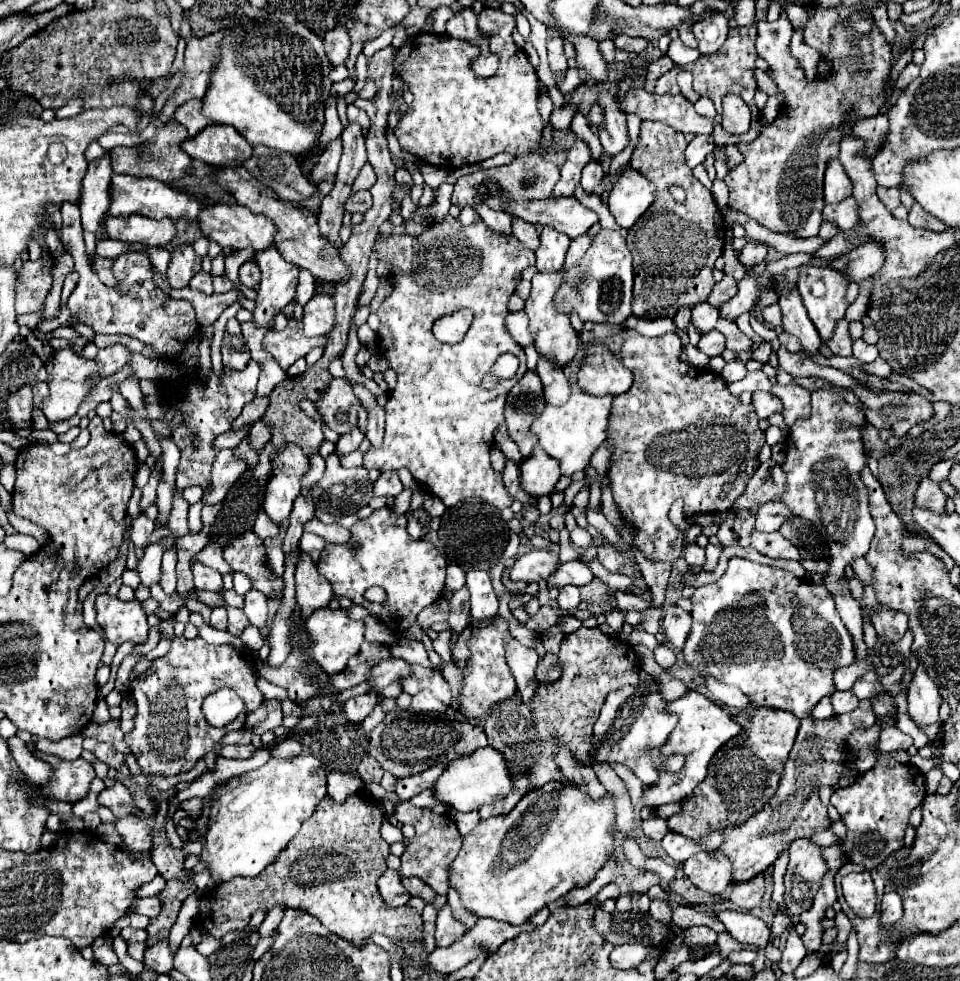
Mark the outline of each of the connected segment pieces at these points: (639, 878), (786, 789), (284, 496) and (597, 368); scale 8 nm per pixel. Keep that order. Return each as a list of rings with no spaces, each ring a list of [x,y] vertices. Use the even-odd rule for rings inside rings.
[[[638,873],[638,875],[634,875],[632,877],[632,881],[628,883],[630,885],[630,889],[634,891],[634,893],[638,893],[638,895],[642,895],[642,893],[646,893],[652,885],[656,885],[656,883],[660,883],[660,879],[658,879],[658,875],[654,875],[654,873]]]
[[[868,699],[860,701],[852,713],[834,715],[824,720],[802,719],[796,743],[784,765],[780,787],[774,797],[746,823],[734,829],[724,829],[724,843],[720,849],[732,861],[734,881],[748,881],[754,875],[764,873],[794,839],[812,837],[832,827],[832,819],[828,817],[826,805],[818,797],[818,789],[822,785],[838,785],[842,769],[850,763],[846,753],[848,735],[856,729],[870,729],[874,723],[876,715]]]
[[[286,447],[280,455],[274,455],[272,477],[264,495],[264,511],[276,525],[288,519],[292,503],[300,495],[302,477],[308,471],[310,461],[300,447]]]
[[[596,345],[586,355],[586,363],[578,373],[578,385],[582,387],[582,391],[596,397],[604,395],[616,397],[620,395],[620,389],[624,391],[630,389],[632,373],[610,351]]]

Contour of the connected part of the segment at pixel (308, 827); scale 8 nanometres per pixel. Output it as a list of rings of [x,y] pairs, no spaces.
[[[362,791],[350,795],[340,805],[334,803],[330,797],[324,797],[316,813],[308,819],[308,823],[304,823],[292,843],[288,843],[288,847],[280,853],[276,863],[268,865],[256,877],[236,877],[204,893],[200,903],[200,925],[206,929],[206,933],[214,937],[224,937],[234,929],[246,929],[254,911],[280,905],[300,909],[318,917],[330,931],[344,937],[346,941],[352,941],[352,945],[356,947],[364,947],[366,943],[370,943],[372,933],[380,933],[396,941],[408,941],[412,945],[420,943],[418,939],[412,939],[408,935],[418,935],[418,931],[422,929],[422,913],[418,909],[412,909],[410,905],[388,907],[376,885],[380,869],[386,869],[386,857],[390,855],[390,845],[380,837],[382,821],[384,813],[380,809],[380,803]]]

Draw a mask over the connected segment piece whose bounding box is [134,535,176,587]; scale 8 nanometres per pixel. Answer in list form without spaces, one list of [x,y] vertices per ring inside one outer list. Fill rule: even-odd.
[[[174,535],[170,537],[164,537],[160,543],[152,543],[146,551],[144,551],[144,557],[138,559],[138,565],[134,567],[134,571],[138,573],[142,585],[152,585],[152,583],[158,583],[160,581],[160,561],[162,561],[162,553],[166,547],[174,545]]]

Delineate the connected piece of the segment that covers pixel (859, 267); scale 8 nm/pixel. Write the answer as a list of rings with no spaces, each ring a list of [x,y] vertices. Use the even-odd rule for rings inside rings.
[[[874,239],[864,241],[860,247],[852,249],[848,255],[842,255],[830,263],[834,269],[846,269],[850,281],[862,281],[864,277],[870,277],[880,271],[884,265],[884,247],[876,243]]]

